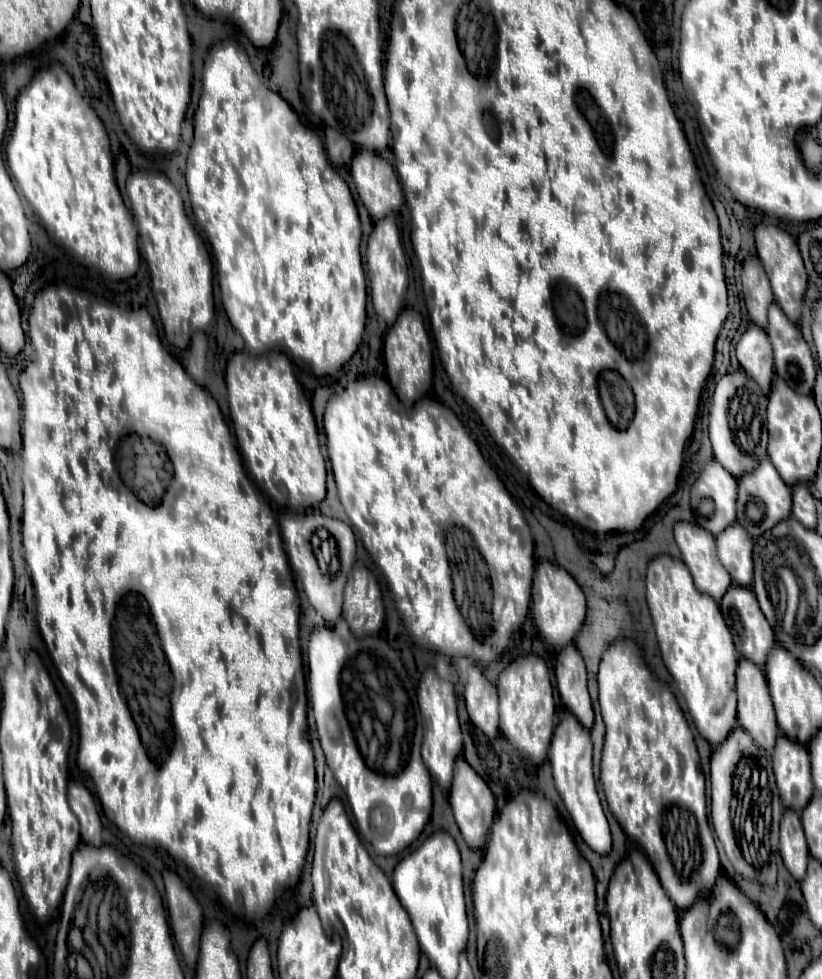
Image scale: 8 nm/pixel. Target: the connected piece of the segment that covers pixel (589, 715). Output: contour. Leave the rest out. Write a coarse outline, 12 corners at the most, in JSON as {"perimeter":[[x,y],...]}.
{"perimeter":[[571,645],[557,655],[559,697],[583,729],[593,727],[583,657]]}

